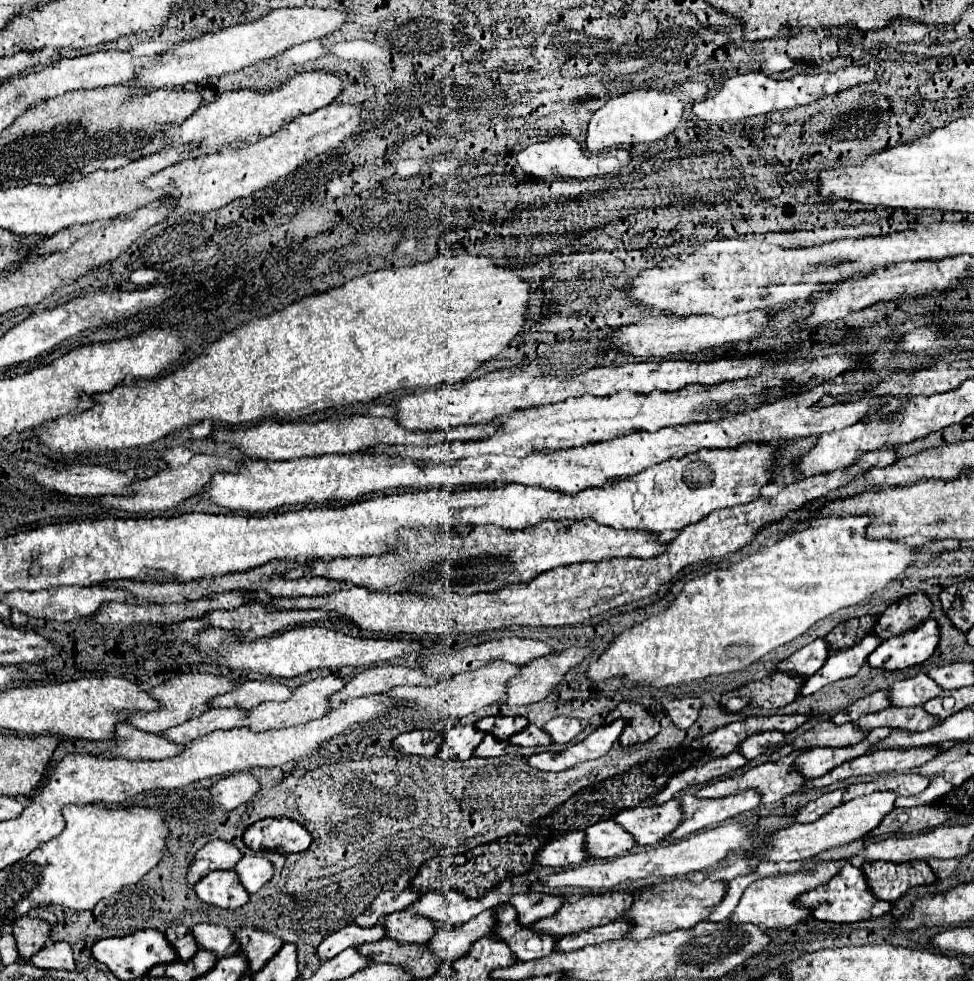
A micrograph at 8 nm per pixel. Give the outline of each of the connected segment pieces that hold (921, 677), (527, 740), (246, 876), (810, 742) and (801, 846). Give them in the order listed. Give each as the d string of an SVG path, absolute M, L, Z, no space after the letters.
M919 672L891 686L891 704L893 706L923 706L927 700L943 692L945 690L935 686L935 680L929 674Z
M529 724L525 730L513 734L509 738L511 744L519 744L519 746L547 746L551 744L551 736L545 734L543 728L537 728L533 724Z
M261 854L243 856L233 870L239 874L241 884L249 890L249 894L255 894L273 876L273 864Z
M823 720L815 728L803 732L801 736L797 736L789 746L785 746L781 750L781 756L789 754L797 748L817 748L817 746L839 748L839 746L849 746L849 744L861 742L865 736L867 734L863 734L861 730L855 730L853 722L847 722L843 726L835 726L831 720Z
M885 790L885 792L873 792L869 796L861 796L861 798L849 800L845 804L837 806L835 810L827 812L821 820L815 820L811 824L793 824L787 830L775 832L771 836L769 848L767 850L761 848L761 854L755 854L755 856L759 856L761 860L771 860L771 862L781 862L781 860L785 860L785 862L801 862L801 860L817 856L823 850L829 850L833 846L849 844L853 840L865 838L893 810L895 798L897 796L893 794L893 790Z

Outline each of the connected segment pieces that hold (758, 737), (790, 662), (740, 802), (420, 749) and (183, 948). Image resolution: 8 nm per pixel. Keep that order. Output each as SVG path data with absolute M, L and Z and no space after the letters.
M771 730L771 732L759 732L759 734L755 734L755 736L749 736L749 738L739 746L739 752L745 754L747 760L753 760L753 758L761 756L767 748L779 744L783 738L785 738L783 732L775 732L775 730Z
M815 638L811 644L803 646L801 650L793 652L789 658L781 660L777 664L779 670L783 672L793 672L799 676L813 676L815 672L821 670L829 656L829 646L825 638Z
M747 788L723 798L699 798L695 794L685 794L679 800L683 806L683 820L667 840L679 840L701 828L715 828L727 818L753 810L759 806L761 794L755 788Z
M411 730L399 734L393 740L393 748L401 754L417 754L417 756L435 756L439 752L443 736L435 730Z
M169 926L169 930L165 932L165 936L167 936L167 940L171 942L171 946L175 948L175 952L179 954L179 958L181 960L187 960L187 958L191 958L191 956L195 956L197 954L197 950L199 950L199 946L195 946L195 936L191 934L191 930L187 930L187 934L183 936L183 938L177 938L177 926Z

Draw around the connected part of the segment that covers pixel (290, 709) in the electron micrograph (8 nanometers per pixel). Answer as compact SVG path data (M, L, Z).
M325 676L325 678L315 678L315 680L309 680L301 686L297 686L291 694L289 700L285 702L267 702L267 704L259 704L255 708L249 710L249 716L247 716L247 722L245 726L249 730L255 730L255 732L265 732L265 730L271 730L271 728L287 728L287 726L297 726L297 724L305 724L305 722L311 722L311 720L317 720L321 716L327 714L327 698L341 690L343 688L343 678L339 676Z

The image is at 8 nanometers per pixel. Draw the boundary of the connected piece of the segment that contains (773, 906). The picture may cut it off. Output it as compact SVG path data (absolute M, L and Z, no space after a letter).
M833 860L829 862L819 862L813 870L809 872L791 872L791 874L783 874L783 876L773 876L773 878L759 878L755 882L749 884L749 888L743 892L741 902L737 904L735 912L731 914L731 922L735 924L757 924L769 930L781 930L781 928L789 928L793 924L805 922L807 918L811 918L811 908L799 906L797 898L807 892L813 890L815 886L821 886L823 882L829 882L833 876L837 874L837 866Z

